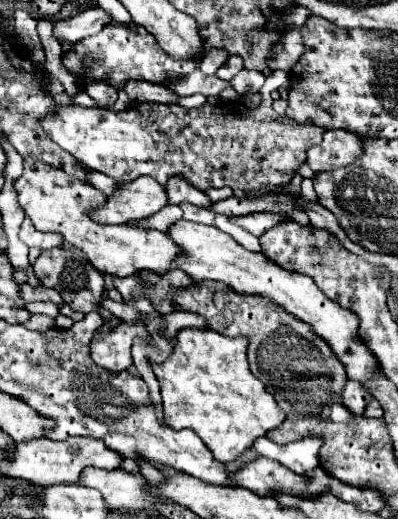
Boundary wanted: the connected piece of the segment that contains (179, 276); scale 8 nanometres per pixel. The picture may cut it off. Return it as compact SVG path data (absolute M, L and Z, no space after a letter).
M173 270L173 272L167 272L165 276L149 276L149 272L143 272L141 274L147 282L147 294L151 298L151 302L155 304L155 308L161 312L161 314L171 314L175 312L175 294L183 288L189 288L189 284L193 284L191 276L187 276L185 272L181 270Z

